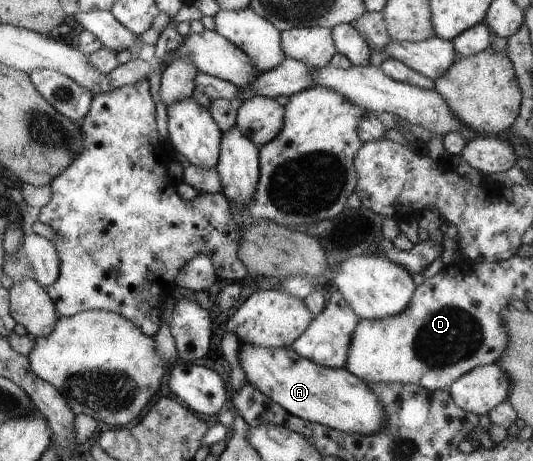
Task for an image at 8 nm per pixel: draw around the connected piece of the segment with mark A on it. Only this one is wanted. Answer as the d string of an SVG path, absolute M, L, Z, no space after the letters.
M241 344L238 361L248 384L261 391L275 404L295 418L303 419L344 433L373 434L384 426L386 412L371 394L363 380L348 373L345 368L325 368L300 357L292 348L267 348L256 344Z

